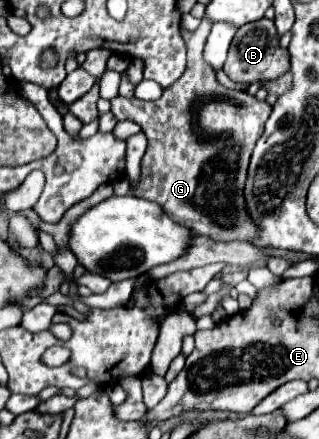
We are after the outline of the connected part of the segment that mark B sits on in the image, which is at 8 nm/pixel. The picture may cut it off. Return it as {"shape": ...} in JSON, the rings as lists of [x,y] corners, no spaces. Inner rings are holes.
{"shape":[[[261,18],[257,22],[249,22],[239,28],[235,34],[235,40],[231,42],[227,62],[223,66],[225,74],[237,82],[237,84],[265,84],[271,80],[277,80],[285,72],[289,72],[289,50],[279,46],[279,34],[273,20]]]}

